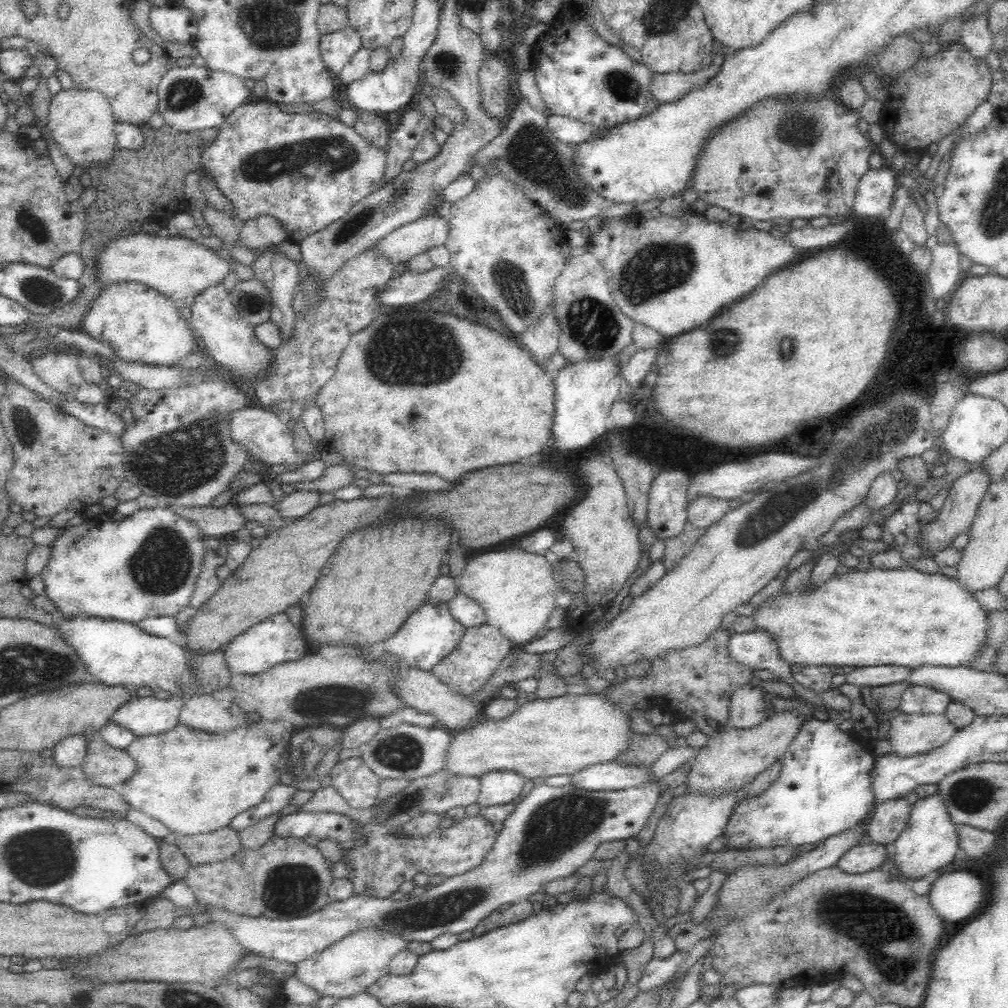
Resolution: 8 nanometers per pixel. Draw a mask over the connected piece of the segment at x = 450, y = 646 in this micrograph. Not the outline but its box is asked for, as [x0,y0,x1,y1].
[380,600,466,671]

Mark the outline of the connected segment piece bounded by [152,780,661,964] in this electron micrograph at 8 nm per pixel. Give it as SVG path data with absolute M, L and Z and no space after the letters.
M658 780L648 786L618 792L588 791L571 783L559 788L546 784L535 786L498 826L496 840L480 866L464 874L447 877L442 884L434 885L422 896L400 901L353 895L295 919L252 918L201 905L184 879L175 880L152 900L168 899L176 906L190 908L192 915L206 910L211 920L231 928L235 939L253 954L292 964L316 956L356 928L368 926L389 930L404 940L430 942L446 932L459 935L473 930L499 906L528 901L531 895L542 892L552 880L577 874L579 868L594 859L594 852L600 844L636 838L660 796Z

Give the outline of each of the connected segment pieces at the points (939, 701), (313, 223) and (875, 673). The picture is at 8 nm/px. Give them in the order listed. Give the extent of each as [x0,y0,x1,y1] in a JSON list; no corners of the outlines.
[[899,685,950,714],[198,100,387,242],[846,665,913,686]]

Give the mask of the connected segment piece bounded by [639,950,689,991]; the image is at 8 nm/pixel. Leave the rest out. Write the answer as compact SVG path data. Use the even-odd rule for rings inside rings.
M674 950L664 958L653 956L646 965L639 982L640 991L662 988L677 973L678 967L684 962L688 951Z

